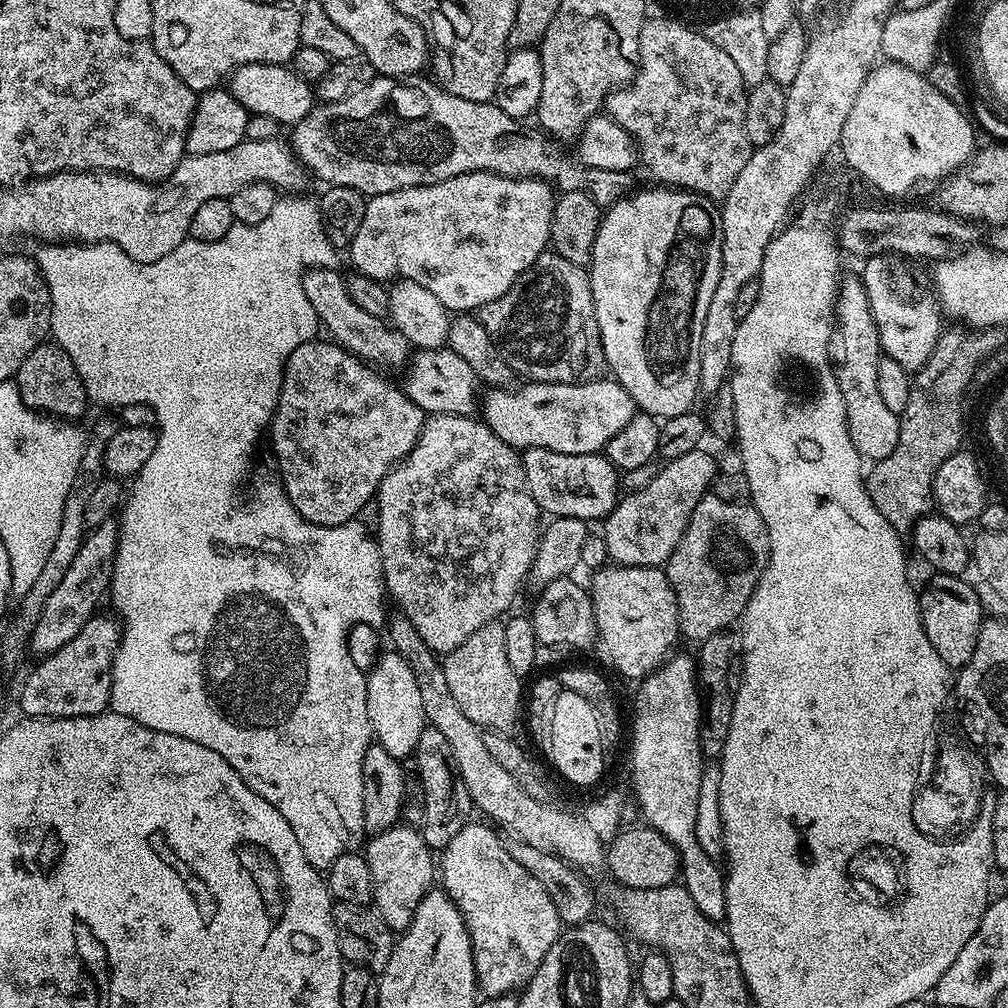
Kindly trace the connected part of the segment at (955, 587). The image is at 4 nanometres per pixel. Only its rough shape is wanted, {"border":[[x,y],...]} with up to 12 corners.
{"border":[[959,576],[931,577],[920,621],[946,666],[976,653],[986,619]]}

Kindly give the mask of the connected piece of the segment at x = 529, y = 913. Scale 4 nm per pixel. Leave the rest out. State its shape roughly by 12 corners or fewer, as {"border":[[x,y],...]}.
{"border":[[487,823],[442,849],[479,991],[532,981],[562,923]]}

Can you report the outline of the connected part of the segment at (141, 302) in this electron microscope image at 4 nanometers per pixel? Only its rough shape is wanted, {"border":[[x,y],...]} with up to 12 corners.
{"border":[[319,207],[153,264],[34,253],[93,405],[145,404],[111,711],[327,870],[366,840],[359,519],[240,504],[318,332]]}

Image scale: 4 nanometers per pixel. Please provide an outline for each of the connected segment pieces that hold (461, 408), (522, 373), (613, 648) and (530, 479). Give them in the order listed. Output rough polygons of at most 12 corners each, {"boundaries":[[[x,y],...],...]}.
{"boundaries":[[[422,348],[402,387],[432,416],[478,408],[474,370],[451,349]],[[545,250],[478,319],[517,377],[605,371],[589,273]],[[663,567],[591,573],[599,647],[628,680],[681,639]],[[525,448],[541,513],[600,522],[621,499],[601,453]]]}

